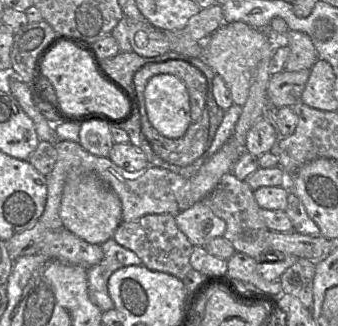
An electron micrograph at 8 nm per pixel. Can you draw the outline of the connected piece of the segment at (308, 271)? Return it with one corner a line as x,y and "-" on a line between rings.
299,258
279,278
283,293
295,296
309,309
313,304
315,270
316,261

